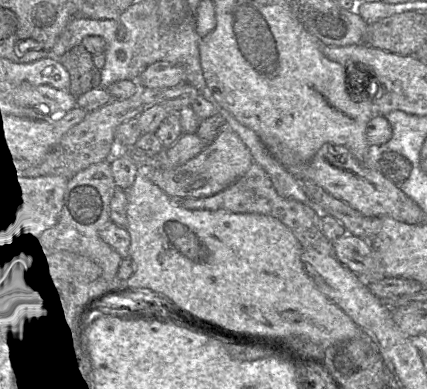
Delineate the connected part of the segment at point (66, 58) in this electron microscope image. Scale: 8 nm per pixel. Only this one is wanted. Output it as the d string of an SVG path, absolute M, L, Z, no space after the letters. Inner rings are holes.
M81 44L74 46L58 60L69 73L68 92L74 97L100 87L101 70L94 65L92 54Z

